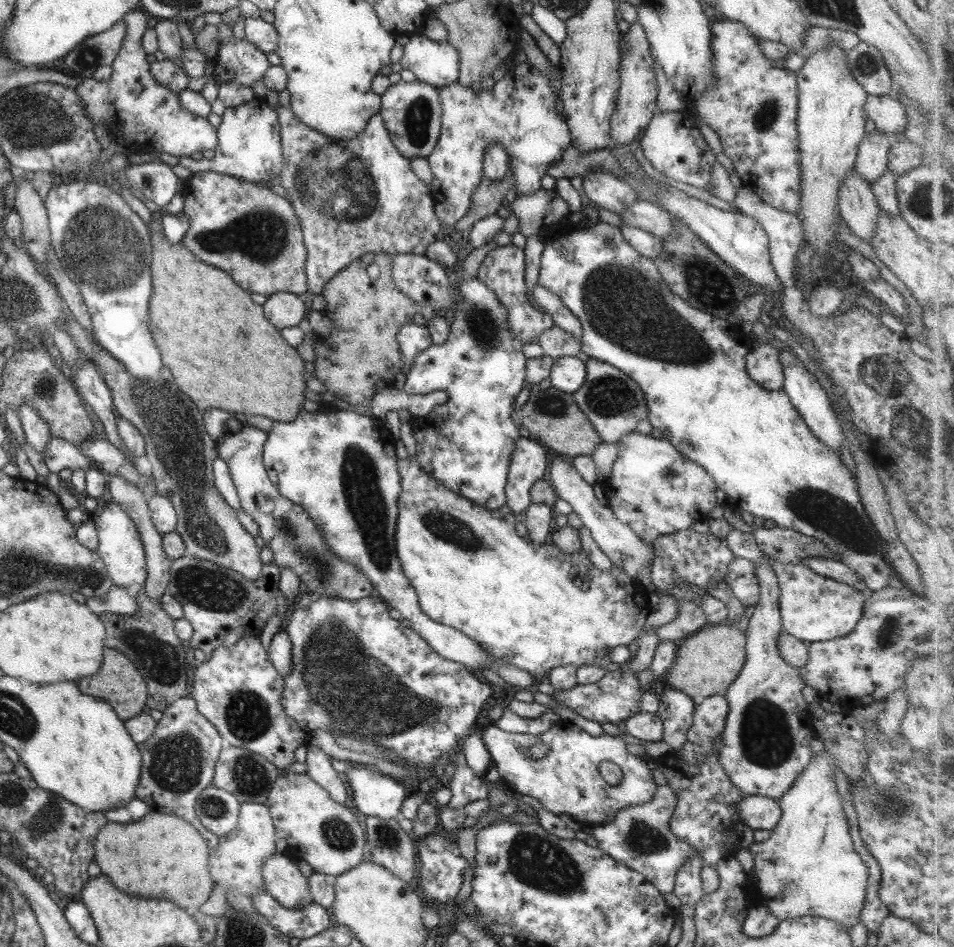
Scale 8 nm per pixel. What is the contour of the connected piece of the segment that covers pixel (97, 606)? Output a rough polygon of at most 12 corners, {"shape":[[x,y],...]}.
{"shape":[[113,586],[104,599],[89,597],[93,614],[132,615],[136,589]]}

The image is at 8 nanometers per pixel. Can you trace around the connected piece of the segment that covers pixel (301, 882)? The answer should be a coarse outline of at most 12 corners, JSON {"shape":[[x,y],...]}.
{"shape":[[282,853],[261,869],[264,887],[287,909],[312,903],[309,880]]}

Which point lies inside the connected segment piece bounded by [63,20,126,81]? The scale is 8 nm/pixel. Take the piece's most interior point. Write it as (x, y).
(101, 49)

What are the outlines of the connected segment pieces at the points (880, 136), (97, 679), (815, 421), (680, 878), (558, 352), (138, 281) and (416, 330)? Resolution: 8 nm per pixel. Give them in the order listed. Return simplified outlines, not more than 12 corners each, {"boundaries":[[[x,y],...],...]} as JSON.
{"boundaries":[[[866,133],[855,170],[868,184],[888,172],[885,133]],[[106,647],[82,694],[110,703],[124,722],[147,704],[144,677]],[[778,350],[783,392],[820,442],[840,456],[840,420],[818,379]],[[700,854],[678,870],[673,893],[696,906],[705,892]],[[556,325],[542,332],[539,343],[553,359],[578,357],[582,346]],[[108,183],[55,187],[53,250],[100,345],[159,376],[148,224]],[[414,322],[400,326],[403,372],[433,343],[428,328]]]}

